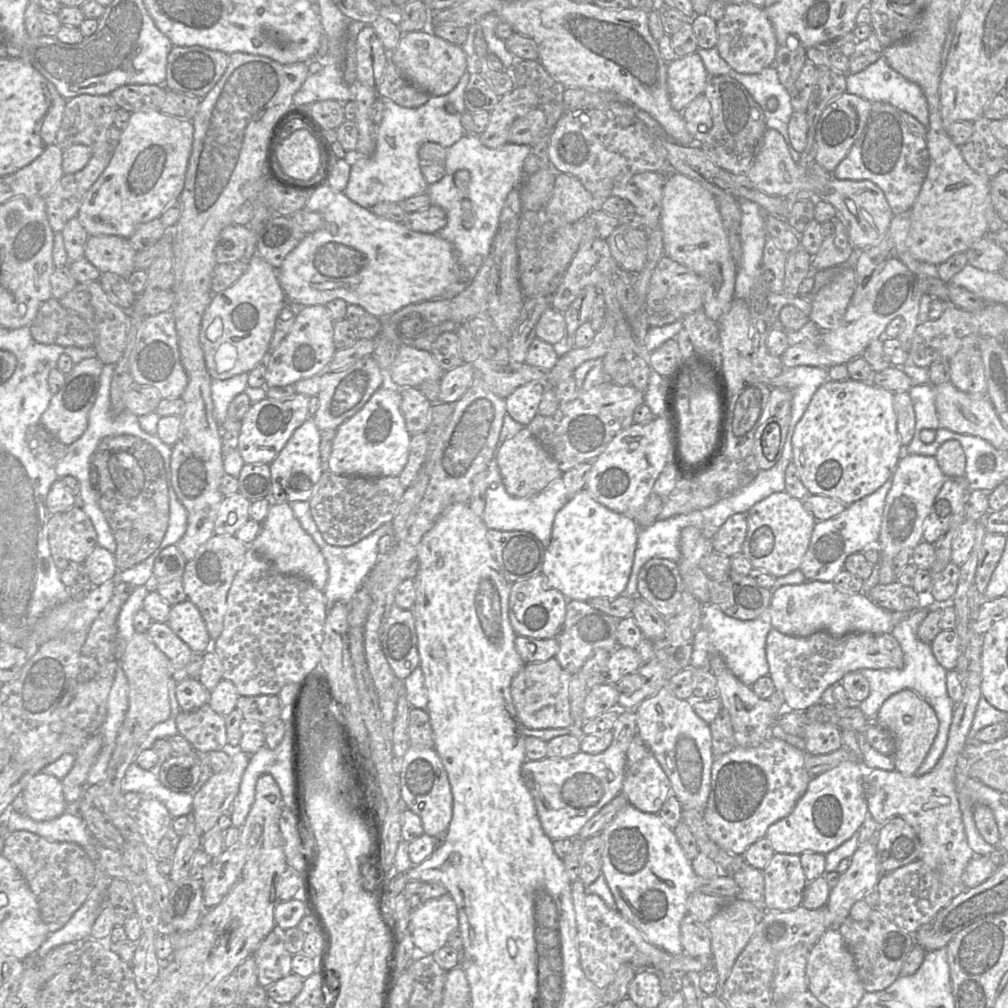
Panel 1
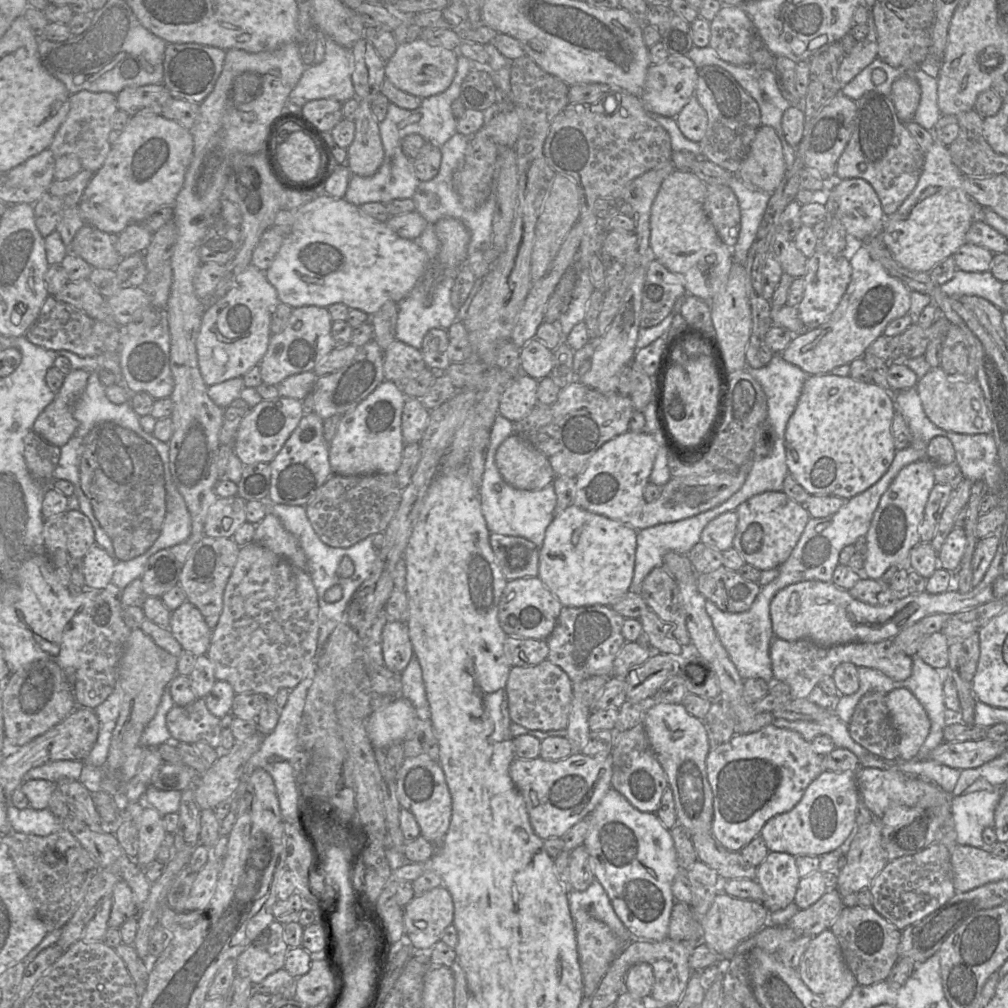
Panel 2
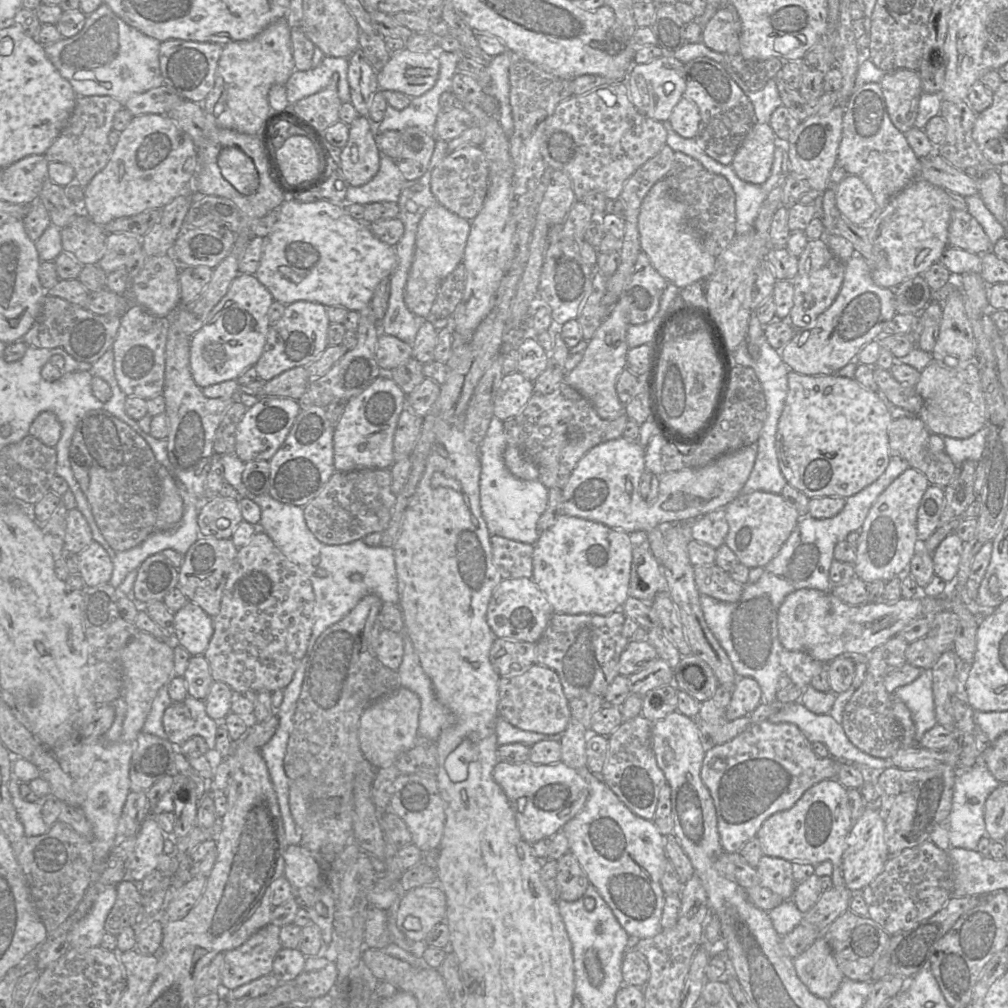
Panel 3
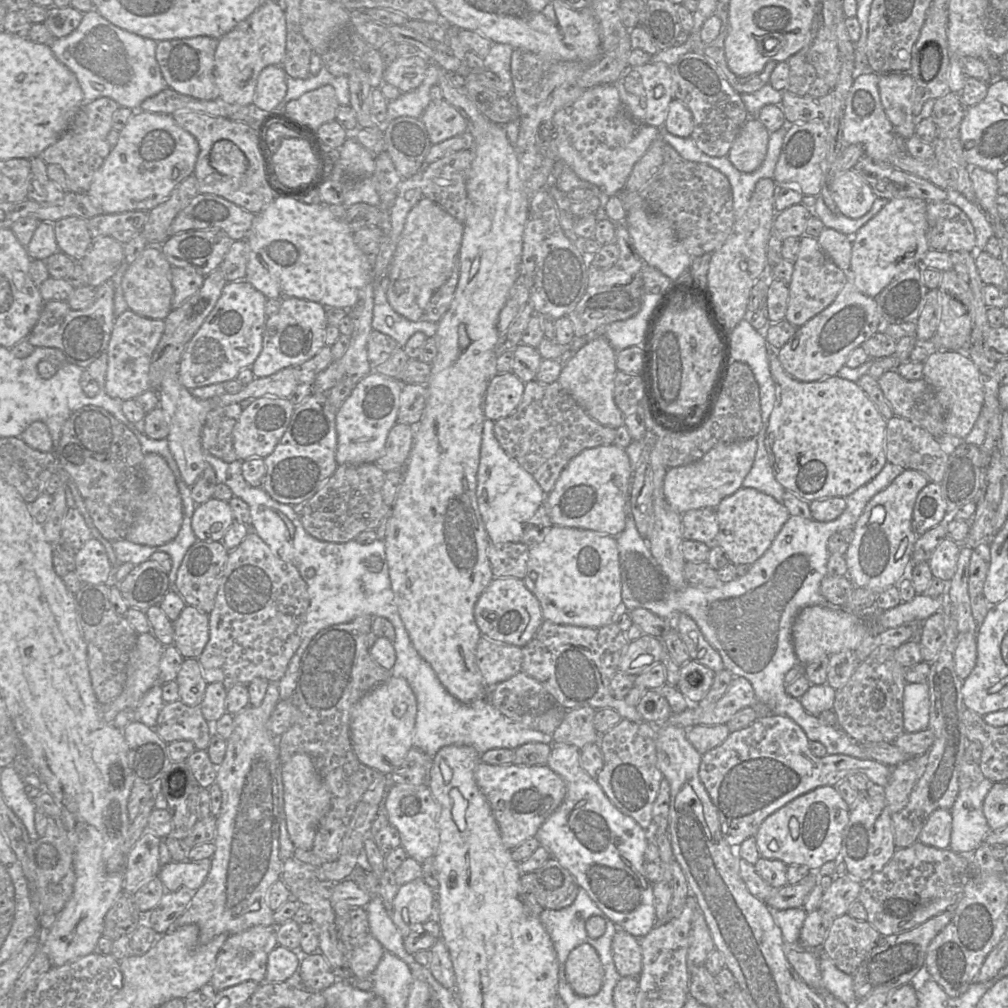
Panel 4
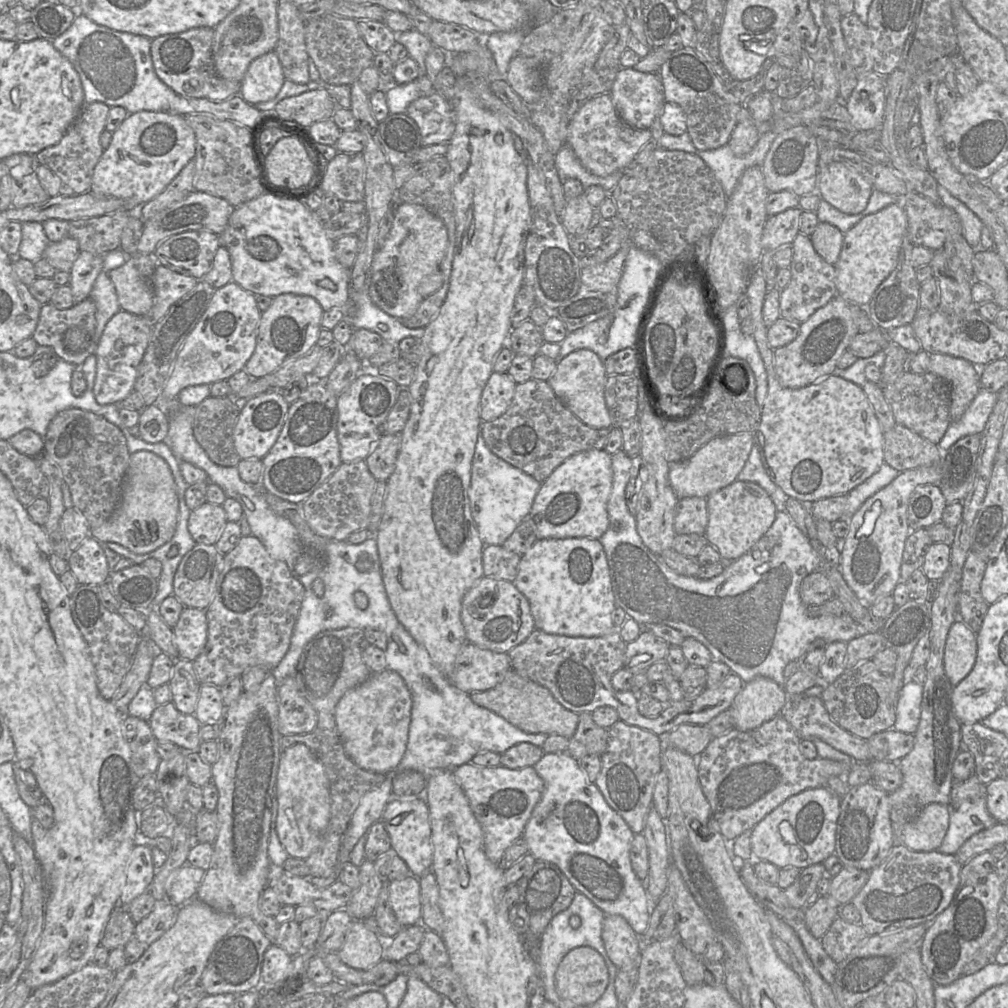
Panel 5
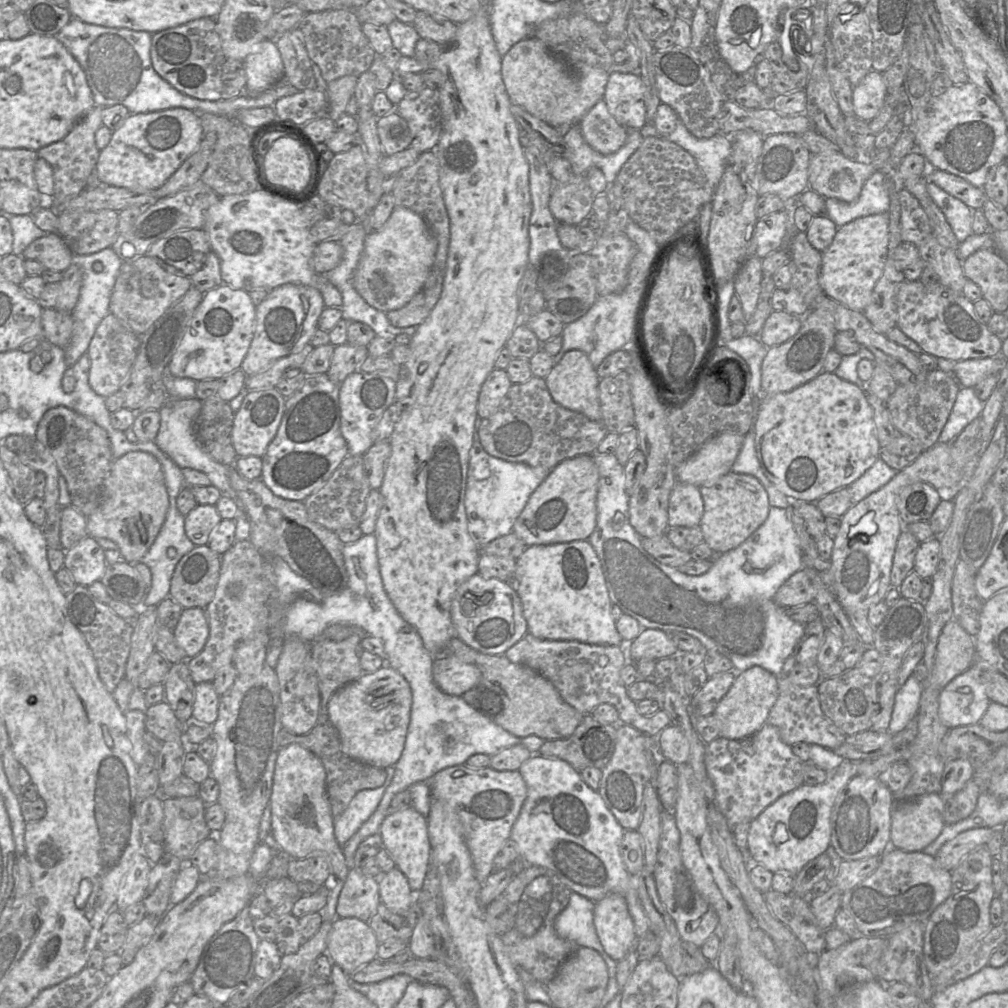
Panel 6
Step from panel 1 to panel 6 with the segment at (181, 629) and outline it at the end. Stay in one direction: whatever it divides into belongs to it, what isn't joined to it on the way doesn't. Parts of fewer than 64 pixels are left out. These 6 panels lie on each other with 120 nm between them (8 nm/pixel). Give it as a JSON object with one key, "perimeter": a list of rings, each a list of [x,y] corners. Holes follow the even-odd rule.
{"perimeter":[[[185,608],[180,620],[173,630],[178,646],[187,659],[198,655],[209,637],[206,608]]]}

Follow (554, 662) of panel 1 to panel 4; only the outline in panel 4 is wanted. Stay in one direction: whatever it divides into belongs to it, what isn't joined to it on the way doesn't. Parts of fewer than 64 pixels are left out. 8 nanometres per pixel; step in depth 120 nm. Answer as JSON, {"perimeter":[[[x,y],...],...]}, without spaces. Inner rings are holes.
{"perimeter":[[[522,671],[490,688],[487,700],[513,721],[549,735],[559,727],[567,711],[539,681]]]}

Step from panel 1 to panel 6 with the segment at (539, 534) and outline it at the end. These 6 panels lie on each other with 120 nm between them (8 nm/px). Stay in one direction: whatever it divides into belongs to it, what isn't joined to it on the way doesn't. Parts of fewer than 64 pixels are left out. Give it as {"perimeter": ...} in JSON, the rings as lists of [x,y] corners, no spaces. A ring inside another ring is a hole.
{"perimeter":[[[474,427],[473,443],[470,449],[468,465],[468,477],[465,493],[465,510],[468,520],[468,532],[476,545],[483,547],[494,539],[511,533],[513,531],[513,525],[516,519],[526,506],[530,496],[544,481],[550,471],[550,469],[541,466],[532,467],[524,463],[510,462],[491,456],[484,450],[480,442],[480,436],[477,433],[477,429]],[[480,461],[486,462],[490,469],[490,476],[484,480],[477,480],[474,477],[474,468]]]}

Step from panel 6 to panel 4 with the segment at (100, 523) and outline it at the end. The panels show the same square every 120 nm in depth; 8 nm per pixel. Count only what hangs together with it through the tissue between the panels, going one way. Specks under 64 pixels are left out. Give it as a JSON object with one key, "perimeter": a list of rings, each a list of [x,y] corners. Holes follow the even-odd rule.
{"perimeter":[[[145,453],[143,492],[138,497],[137,516],[126,540],[147,546],[161,546],[173,540],[183,522],[183,504],[175,476],[166,460],[156,453]]]}

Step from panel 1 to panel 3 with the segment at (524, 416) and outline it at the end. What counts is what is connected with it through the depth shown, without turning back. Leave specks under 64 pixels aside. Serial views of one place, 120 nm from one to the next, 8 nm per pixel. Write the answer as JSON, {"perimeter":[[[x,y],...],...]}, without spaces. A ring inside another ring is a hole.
{"perimeter":[[[520,372],[504,375],[494,400],[494,416],[505,421],[518,415],[534,392],[533,381]]]}

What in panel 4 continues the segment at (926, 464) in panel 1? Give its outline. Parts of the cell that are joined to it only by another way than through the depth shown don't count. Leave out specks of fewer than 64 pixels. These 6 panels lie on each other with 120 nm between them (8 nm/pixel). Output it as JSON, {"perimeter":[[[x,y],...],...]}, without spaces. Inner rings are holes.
{"perimeter":[[[905,469],[884,490],[877,493],[866,505],[863,513],[854,525],[854,537],[845,553],[848,568],[847,576],[856,587],[866,588],[879,594],[883,590],[897,585],[907,575],[912,552],[918,535],[912,524],[912,515],[919,492],[930,482],[928,477],[917,470]]]}

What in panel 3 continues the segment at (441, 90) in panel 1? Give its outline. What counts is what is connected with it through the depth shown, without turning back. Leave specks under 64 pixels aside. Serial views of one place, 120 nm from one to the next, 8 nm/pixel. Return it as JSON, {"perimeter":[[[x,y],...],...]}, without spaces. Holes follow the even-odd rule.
{"perimeter":[[[406,48],[392,54],[378,72],[379,90],[393,90],[409,97],[420,96],[436,83],[440,63],[437,52],[414,52]]]}

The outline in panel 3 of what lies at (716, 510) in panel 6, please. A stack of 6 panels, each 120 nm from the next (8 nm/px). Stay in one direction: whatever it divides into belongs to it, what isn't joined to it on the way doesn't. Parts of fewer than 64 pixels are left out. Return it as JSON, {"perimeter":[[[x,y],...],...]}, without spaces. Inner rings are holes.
{"perimeter":[[[765,491],[740,493],[724,510],[729,525],[725,544],[735,553],[739,562],[748,568],[768,564],[801,519],[794,505],[781,494]]]}

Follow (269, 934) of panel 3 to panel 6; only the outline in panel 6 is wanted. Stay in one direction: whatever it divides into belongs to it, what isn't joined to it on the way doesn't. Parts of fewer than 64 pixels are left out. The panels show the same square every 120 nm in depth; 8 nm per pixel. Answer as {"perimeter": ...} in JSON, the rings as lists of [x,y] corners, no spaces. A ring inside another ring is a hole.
{"perimeter":[[[247,905],[233,920],[225,923],[206,944],[189,981],[196,995],[206,996],[215,1005],[227,1004],[242,985],[256,976],[256,952],[261,939],[254,930],[253,920]]]}

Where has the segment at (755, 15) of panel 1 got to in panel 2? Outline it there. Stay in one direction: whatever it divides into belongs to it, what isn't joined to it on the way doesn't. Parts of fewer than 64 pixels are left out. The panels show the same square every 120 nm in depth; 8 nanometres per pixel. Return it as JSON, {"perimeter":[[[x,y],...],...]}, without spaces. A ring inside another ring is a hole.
{"perimeter":[[[722,6],[710,21],[710,41],[718,56],[731,64],[752,64],[751,42],[755,28],[749,16],[740,8]]]}

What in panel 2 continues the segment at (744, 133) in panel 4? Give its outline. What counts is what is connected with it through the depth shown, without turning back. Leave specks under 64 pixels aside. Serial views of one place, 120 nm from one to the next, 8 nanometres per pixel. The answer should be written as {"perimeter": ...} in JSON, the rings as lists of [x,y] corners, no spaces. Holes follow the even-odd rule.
{"perimeter":[[[761,125],[736,174],[749,188],[772,193],[779,186],[787,166],[775,129]]]}

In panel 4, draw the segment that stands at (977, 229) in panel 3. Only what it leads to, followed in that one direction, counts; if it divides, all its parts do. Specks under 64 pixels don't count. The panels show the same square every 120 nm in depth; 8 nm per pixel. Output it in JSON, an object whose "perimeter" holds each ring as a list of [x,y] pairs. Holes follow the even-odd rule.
{"perimeter":[[[928,202],[926,240],[930,249],[972,252],[976,246],[974,227],[968,216],[949,202]]]}

